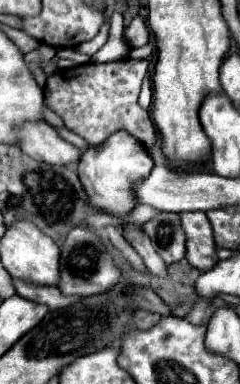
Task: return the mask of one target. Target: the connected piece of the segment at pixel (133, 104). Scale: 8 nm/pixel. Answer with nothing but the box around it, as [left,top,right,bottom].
[46,60,156,148]

